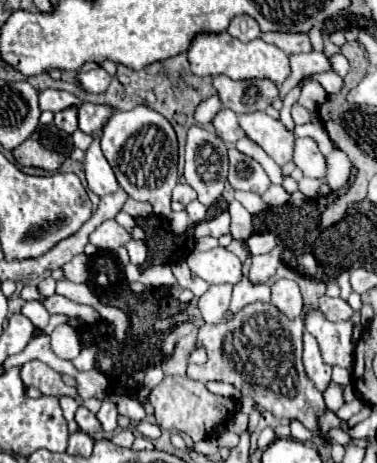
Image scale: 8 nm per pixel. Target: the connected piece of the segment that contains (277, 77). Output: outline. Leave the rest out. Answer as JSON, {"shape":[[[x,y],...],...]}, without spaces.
{"shape":[[[228,33],[218,35],[198,35],[188,51],[190,69],[194,75],[226,75],[230,79],[270,79],[276,85],[282,85],[290,77],[290,61],[288,55],[276,45],[264,43],[262,39],[254,39],[250,43],[242,43],[240,39],[230,37]]]}

